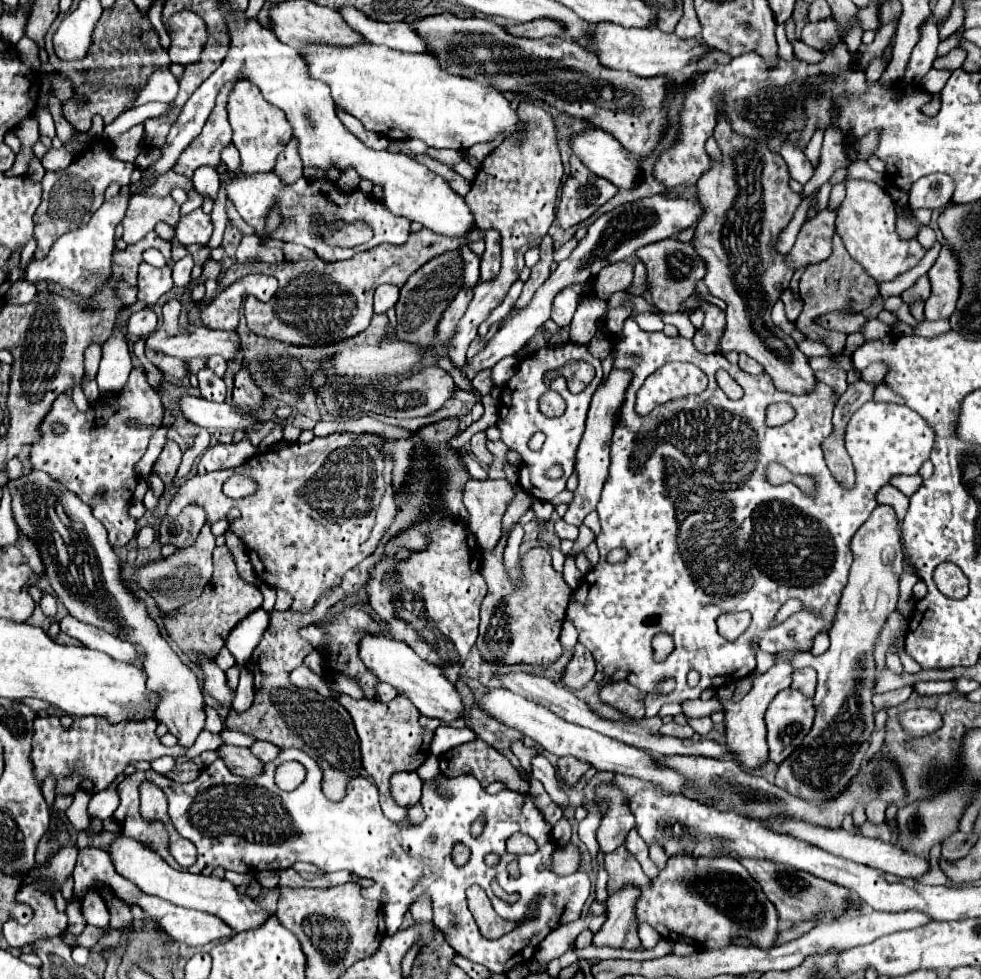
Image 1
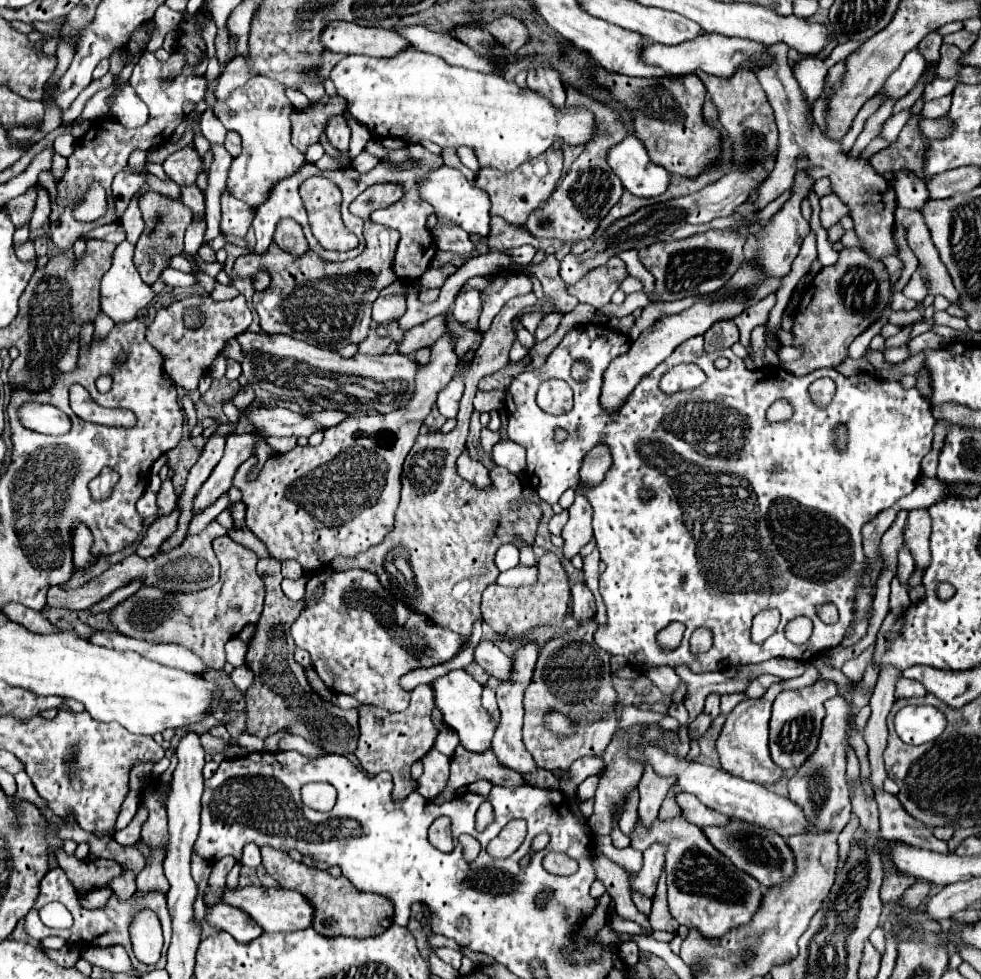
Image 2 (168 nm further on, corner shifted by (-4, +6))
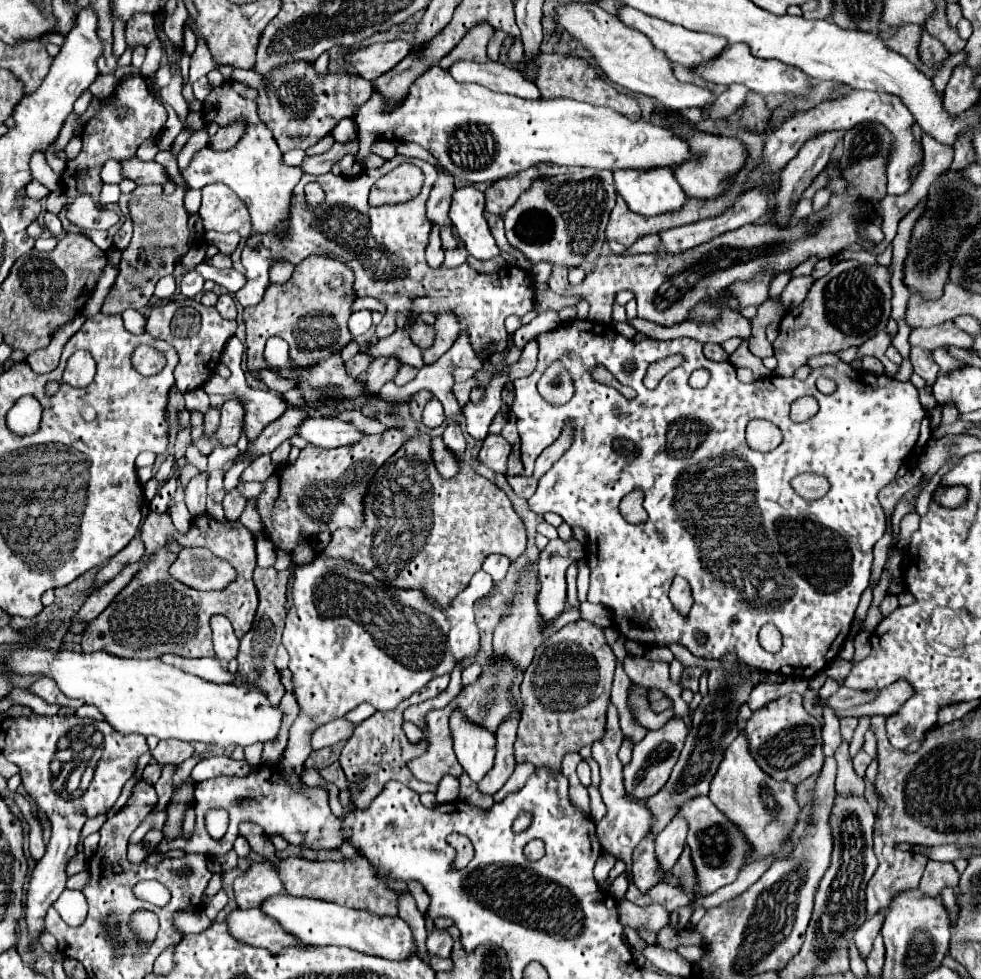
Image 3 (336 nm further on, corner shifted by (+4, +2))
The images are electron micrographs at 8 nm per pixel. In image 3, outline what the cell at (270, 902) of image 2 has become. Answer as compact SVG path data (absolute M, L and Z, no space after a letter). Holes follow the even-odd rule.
M276 895L262 905L262 911L282 923L286 931L298 935L298 939L310 945L336 945L350 947L364 955L376 955L390 961L402 961L418 955L418 947L414 943L412 931L406 921L400 917L382 917L372 911L350 909L336 903L308 899L308 897L292 897L292 895Z

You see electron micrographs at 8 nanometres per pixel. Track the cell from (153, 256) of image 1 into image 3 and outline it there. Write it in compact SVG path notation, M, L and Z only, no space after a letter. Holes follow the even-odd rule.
M206 263L198 265L196 269L198 269L200 275L204 275L206 279L210 279L210 281L222 285L222 287L224 287L228 293L232 293L232 295L234 295L236 291L240 291L240 289L244 287L244 283L246 283L244 273L240 273L240 271L236 271L236 269L216 269L216 267L206 265Z

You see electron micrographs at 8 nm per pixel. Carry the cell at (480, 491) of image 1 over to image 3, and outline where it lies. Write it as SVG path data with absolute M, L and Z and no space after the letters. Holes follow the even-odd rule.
M432 439L432 461L438 469L438 473L444 477L444 479L450 479L454 477L460 467L454 463L454 455L450 455L450 451L446 451L446 447L442 447L442 439Z

